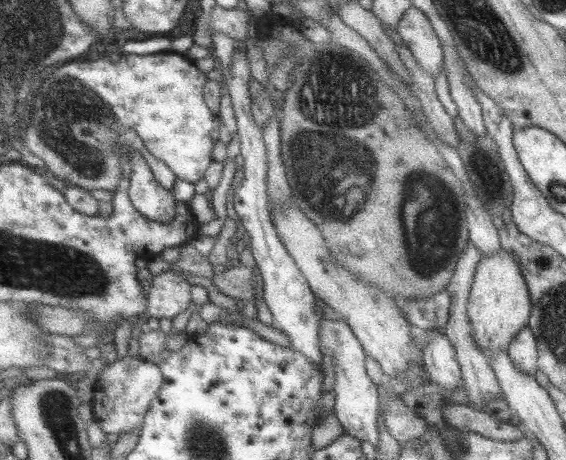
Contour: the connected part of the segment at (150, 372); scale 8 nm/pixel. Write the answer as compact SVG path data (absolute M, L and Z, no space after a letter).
M139 354L108 364L97 382L95 400L91 403L93 418L107 433L121 435L132 432L144 424L164 381L159 364L145 361Z

